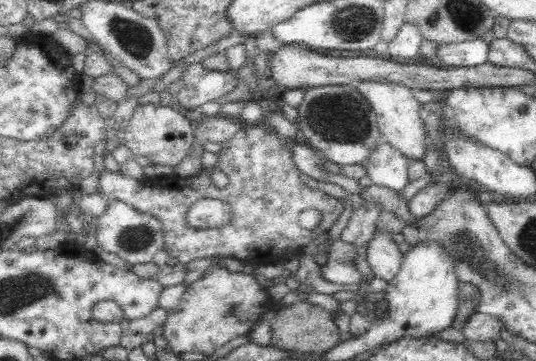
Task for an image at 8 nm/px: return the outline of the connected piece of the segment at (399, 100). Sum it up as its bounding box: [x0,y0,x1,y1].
[353,81,429,159]

